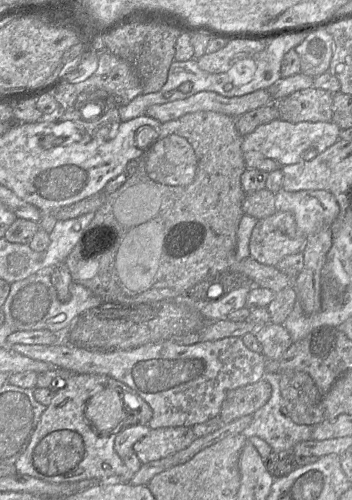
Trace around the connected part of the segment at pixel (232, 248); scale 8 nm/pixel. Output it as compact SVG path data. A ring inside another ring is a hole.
M197 111L162 123L157 140L138 159L134 174L118 190L105 194L104 203L95 212L82 239L65 259L73 281L86 287L103 302L114 304L176 300L194 285L225 271L245 274L253 287L268 288L275 293L292 286L294 278L276 266L258 263L251 257L244 260L236 258L237 230L246 215L242 207L246 194L242 188L241 175L247 168L242 151L244 136L237 131L235 119L214 111ZM152 219L160 222L165 230L160 266L147 290L132 291L124 286L116 273L117 251L127 230Z

